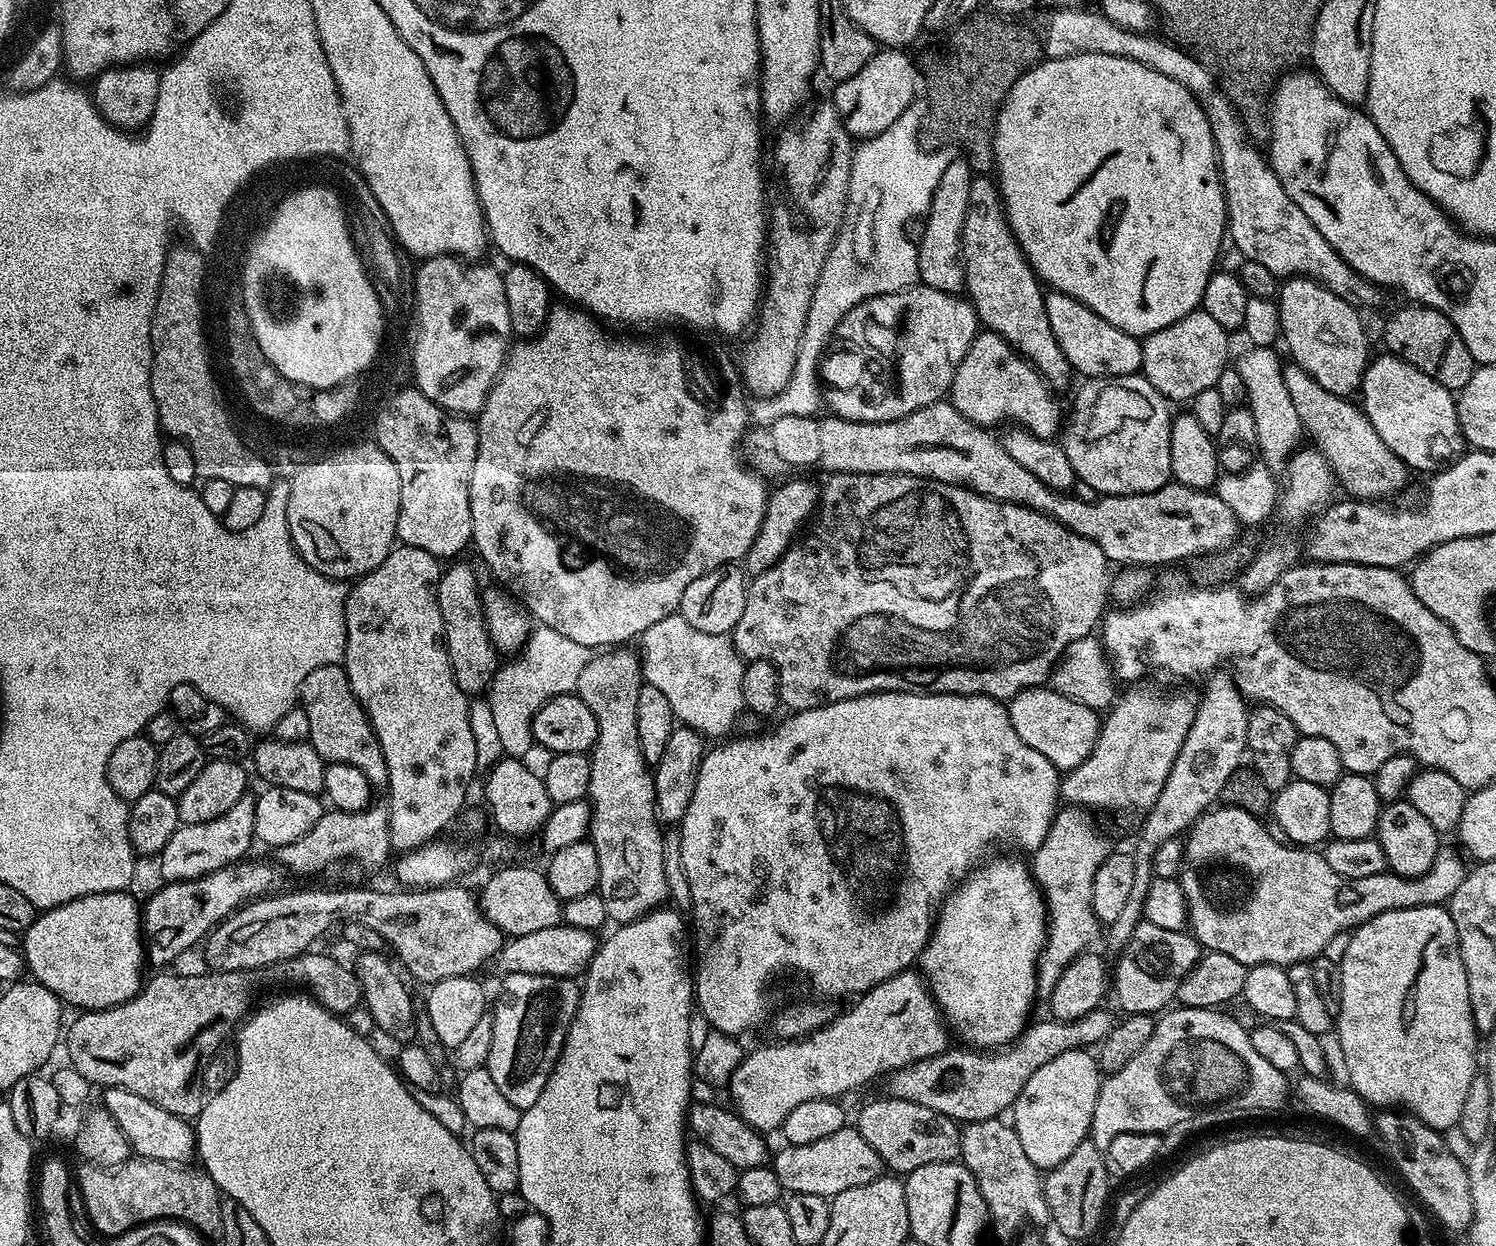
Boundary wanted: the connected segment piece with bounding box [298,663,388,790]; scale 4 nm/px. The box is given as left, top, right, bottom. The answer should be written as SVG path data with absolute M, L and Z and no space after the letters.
M343 663L327 664L318 666L318 670L310 670L310 674L306 674L306 682L302 682L298 700L306 710L306 718L310 718L307 741L314 746L314 750L318 750L328 764L346 762L350 766L358 766L358 770L368 776L373 789L383 789L388 783L386 758L368 713L348 684Z

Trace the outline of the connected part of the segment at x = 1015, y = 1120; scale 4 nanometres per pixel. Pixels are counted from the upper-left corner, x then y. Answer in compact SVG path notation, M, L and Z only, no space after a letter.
M1083 1048L1058 1054L1058 1058L1030 1074L1030 1082L1022 1086L1022 1094L1018 1094L1010 1109L1010 1123L1018 1134L1018 1142L1022 1142L1026 1158L1030 1158L1036 1168L1057 1168L1074 1154L1074 1150L1078 1150L1084 1140L1089 1139L1101 1083L1097 1057Z

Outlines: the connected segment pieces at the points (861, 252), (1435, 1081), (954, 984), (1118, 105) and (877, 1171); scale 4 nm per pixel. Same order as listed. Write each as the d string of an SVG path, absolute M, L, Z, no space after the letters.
M923 99L913 100L910 107L902 110L902 115L895 120L882 134L871 136L866 141L857 143L852 154L850 170L850 190L848 191L848 214L844 225L840 227L838 238L826 258L826 266L822 266L822 274L818 278L818 286L814 286L814 298L810 298L810 310L806 314L806 326L802 330L802 338L798 342L798 358L794 362L794 374L786 386L776 396L760 398L751 405L750 416L760 424L772 424L775 420L783 421L789 416L813 416L822 408L822 381L820 378L820 361L824 359L826 349L836 335L836 328L862 302L882 294L894 294L903 288L913 287L917 283L918 270L917 245L908 241L904 227L915 216L923 217L927 213L930 202L934 198L934 190L938 190L938 181L946 166L954 159L953 153L940 148L937 152L927 152L920 148L916 139L920 136L920 123L924 115L929 115L930 108Z
M1438 904L1418 906L1403 912L1378 914L1373 920L1367 920L1363 926L1352 932L1350 946L1346 946L1340 969L1342 1006L1334 1016L1334 1033L1341 1042L1346 1058L1346 1068L1349 1070L1348 1084L1352 1091L1358 1093L1369 1106L1381 1104L1378 1106L1384 1110L1403 1110L1437 1130L1455 1129L1460 1123L1462 1105L1466 1102L1466 1090L1470 1090L1470 1082L1478 1075L1478 1033L1470 1010L1470 986L1466 982L1466 966L1462 966L1462 954L1452 927L1452 916Z
M992 860L987 861L988 868L985 866L977 867L961 883L958 889L949 895L937 911L932 934L928 938L928 945L924 948L924 953L920 955L918 961L919 971L922 973L928 988L932 991L932 997L940 1008L945 1021L950 1025L951 1031L961 1036L965 1045L977 1050L991 1050L993 1048L1003 1048L1005 1044L1019 1039L1021 1033L1028 1027L1032 1012L1032 1003L1038 1000L1036 990L1036 964L1040 961L1040 951L1044 945L1044 938L1048 935L1048 913L1044 906L1044 894L1040 890L1039 884L1032 876L1031 867L1027 863L1019 864L1016 860Z
M1082 54L1057 60L1044 58L1028 72L1023 72L1008 91L1004 105L996 115L992 149L996 155L994 172L998 177L1002 207L1010 230L1024 251L1028 265L1035 270L1036 279L1051 291L1070 294L1070 298L1090 306L1094 314L1106 318L1110 326L1118 326L1118 330L1137 338L1154 334L1201 307L1216 255L1220 252L1220 243L1226 240L1228 203L1224 197L1224 182L1210 122L1186 86L1174 78L1166 78L1166 74L1158 74L1158 70L1150 66L1142 66L1142 62L1114 58L1110 54Z
M845 1126L838 1134L806 1146L789 1144L781 1149L777 1156L775 1153L770 1166L778 1174L781 1189L788 1194L797 1192L831 1198L842 1194L842 1190L850 1190L850 1186L866 1186L866 1182L874 1182L886 1172L882 1158L878 1158L870 1142L866 1142L854 1126Z

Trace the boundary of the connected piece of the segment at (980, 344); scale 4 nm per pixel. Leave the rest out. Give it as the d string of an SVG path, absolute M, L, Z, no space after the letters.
M987 330L977 331L970 350L966 350L966 358L962 358L954 374L950 389L950 402L962 415L970 418L970 422L981 428L991 429L992 424L1012 420L1008 422L1026 428L1030 434L1046 440L1056 440L1062 432L1062 416L1060 420L1060 404L1056 401L1056 396L1057 393L1049 388L1043 374L1026 357L1014 351L997 332Z

